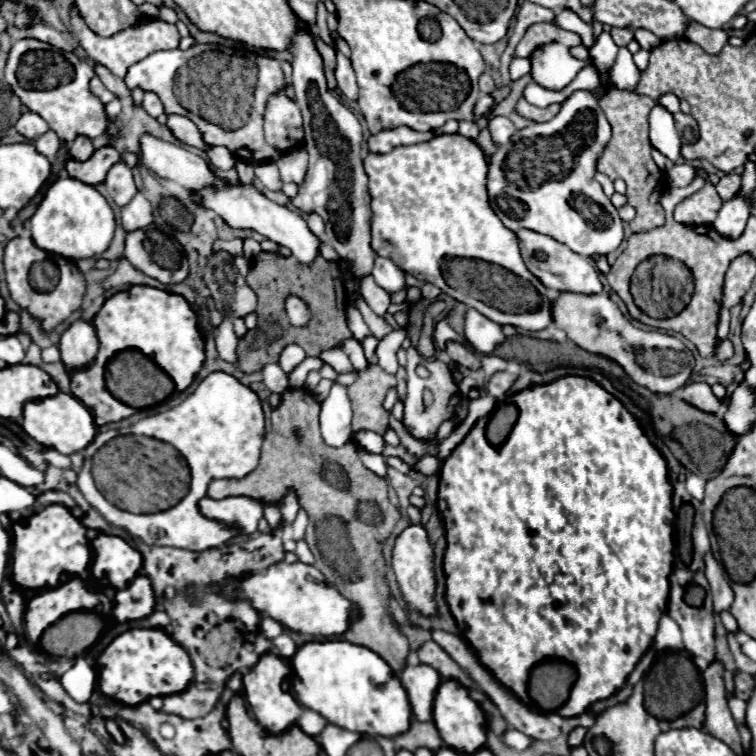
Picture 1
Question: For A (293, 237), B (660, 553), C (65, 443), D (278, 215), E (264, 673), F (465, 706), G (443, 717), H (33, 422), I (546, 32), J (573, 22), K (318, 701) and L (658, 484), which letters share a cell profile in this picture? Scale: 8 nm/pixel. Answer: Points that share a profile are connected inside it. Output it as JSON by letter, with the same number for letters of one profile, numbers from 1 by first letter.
{"A":1,"B":2,"C":3,"D":1,"E":4,"F":5,"G":5,"H":3,"I":6,"J":7,"K":8,"L":2}

